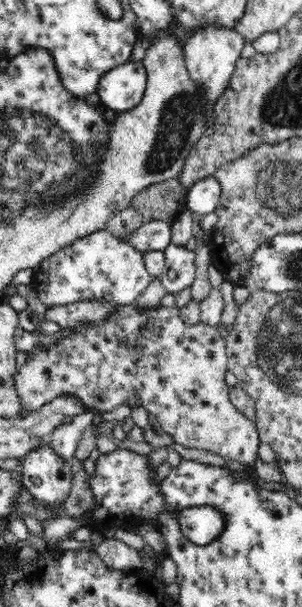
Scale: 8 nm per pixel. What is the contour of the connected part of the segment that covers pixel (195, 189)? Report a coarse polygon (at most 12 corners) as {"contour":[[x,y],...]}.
{"contour":[[213,176],[198,180],[183,198],[197,215],[214,212],[221,185]]}

